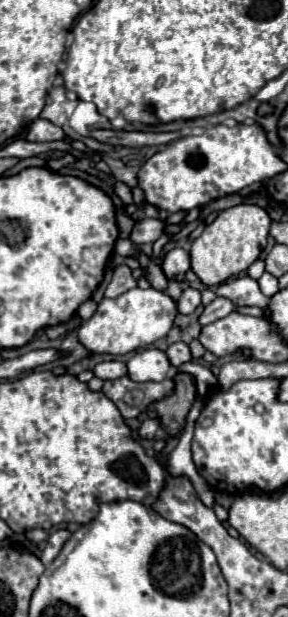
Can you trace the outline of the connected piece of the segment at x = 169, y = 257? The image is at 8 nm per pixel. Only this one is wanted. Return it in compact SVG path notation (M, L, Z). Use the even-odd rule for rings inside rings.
M181 247L171 249L169 253L161 255L161 269L169 281L183 281L185 273L189 271L189 253Z

